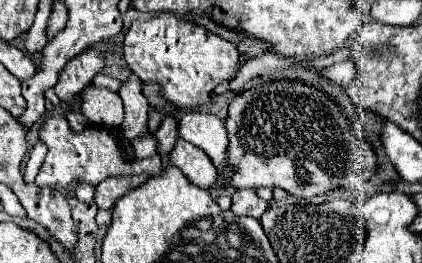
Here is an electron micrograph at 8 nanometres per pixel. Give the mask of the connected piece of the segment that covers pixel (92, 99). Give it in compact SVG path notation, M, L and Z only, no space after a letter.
M88 84L80 92L80 102L82 102L80 112L92 124L104 124L104 126L110 126L110 128L122 126L124 104L122 104L122 98L116 92Z

